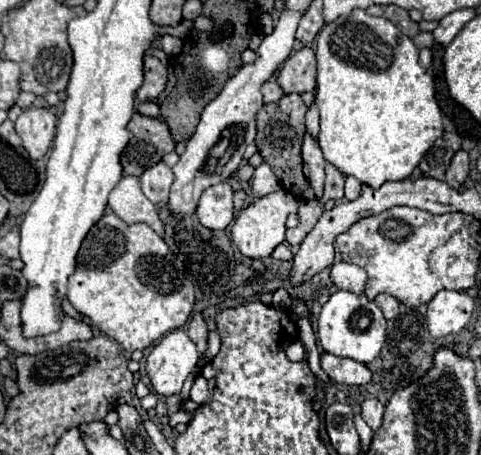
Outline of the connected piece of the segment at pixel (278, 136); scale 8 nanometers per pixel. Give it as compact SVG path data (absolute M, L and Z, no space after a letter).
M286 94L274 104L264 104L258 112L258 134L254 144L258 146L262 160L270 164L274 174L280 178L286 192L290 192L298 200L312 200L314 192L302 174L302 156L300 156L302 138L306 132L304 114L306 114L306 104L302 102L300 94Z

